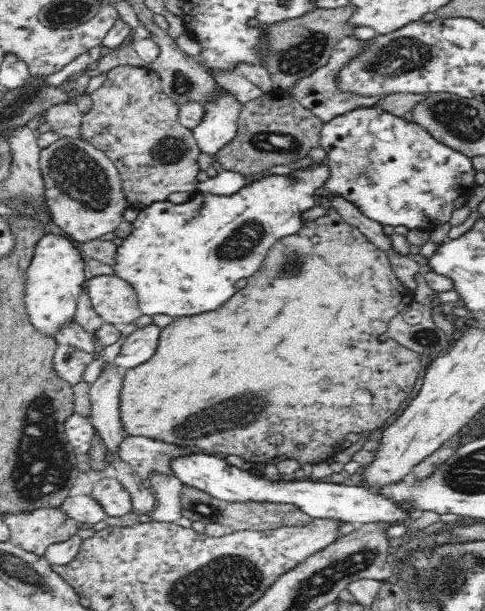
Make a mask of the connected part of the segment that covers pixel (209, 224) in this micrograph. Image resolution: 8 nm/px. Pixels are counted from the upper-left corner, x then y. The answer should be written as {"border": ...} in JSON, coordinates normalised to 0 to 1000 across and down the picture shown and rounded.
{"border":[[[664,264],[639,275],[610,278],[604,288],[559,286],[507,301],[487,319],[431,319],[404,314],[388,332],[326,329],[287,345],[274,376],[241,408],[235,448],[280,475],[287,504],[297,516],[346,516],[392,520],[392,516],[458,502],[487,476],[482,463],[524,450],[561,398],[614,383],[627,370],[623,349],[652,339],[649,311],[672,300],[676,272]]]}

